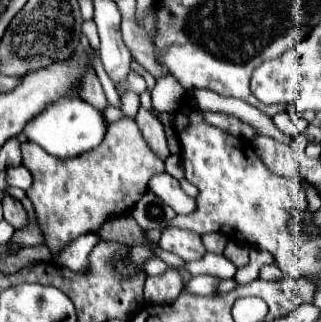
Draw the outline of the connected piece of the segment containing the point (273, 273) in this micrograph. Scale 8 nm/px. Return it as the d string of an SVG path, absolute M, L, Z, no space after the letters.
M267 264L259 270L259 278L263 278L263 280L281 280L283 272L275 264Z

